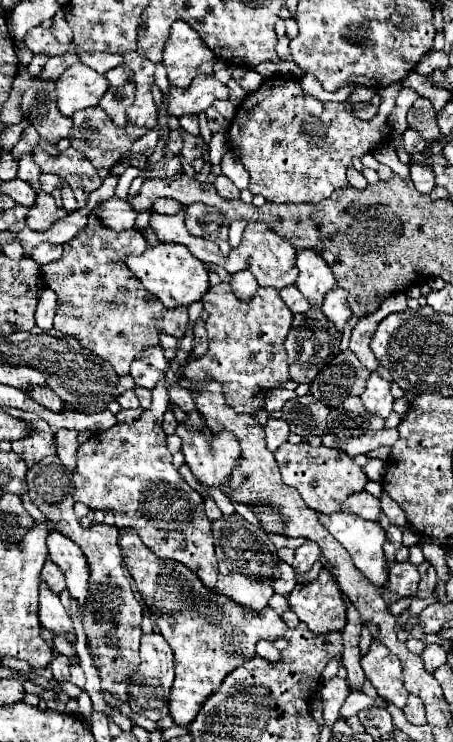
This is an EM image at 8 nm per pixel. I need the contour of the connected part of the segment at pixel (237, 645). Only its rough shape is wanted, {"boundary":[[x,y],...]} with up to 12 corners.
{"boundary":[[192,607],[160,619],[174,651],[170,715],[188,725],[224,677],[284,637],[274,609],[244,625]]}

